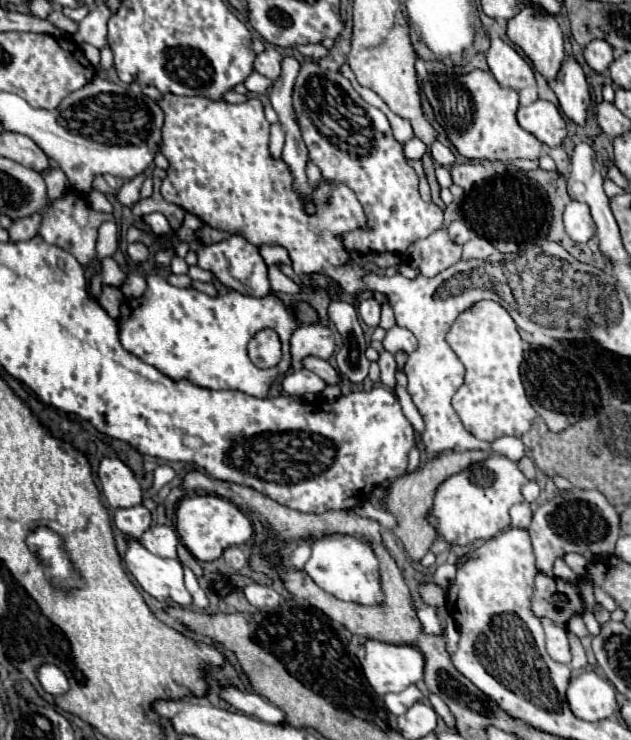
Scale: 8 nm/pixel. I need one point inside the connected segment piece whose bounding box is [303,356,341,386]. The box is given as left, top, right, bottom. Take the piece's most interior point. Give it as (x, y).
(320, 367)

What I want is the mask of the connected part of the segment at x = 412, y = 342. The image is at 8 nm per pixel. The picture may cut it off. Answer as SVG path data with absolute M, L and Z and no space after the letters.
M395 324L391 329L386 331L383 346L385 346L389 352L398 352L400 350L413 352L415 351L415 346L418 346L418 344L417 339L409 330Z

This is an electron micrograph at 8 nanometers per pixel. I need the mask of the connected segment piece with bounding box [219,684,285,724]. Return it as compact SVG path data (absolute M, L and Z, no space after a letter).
M225 684L225 686L221 686L219 696L227 704L237 708L239 712L249 714L249 716L256 716L264 722L279 724L285 721L283 711L267 702L257 692L245 692L235 684Z

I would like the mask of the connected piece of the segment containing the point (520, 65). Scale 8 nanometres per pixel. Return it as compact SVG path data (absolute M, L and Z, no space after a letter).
M491 38L491 48L487 50L487 64L497 78L497 82L505 88L523 90L535 88L535 74L531 66L501 38Z

